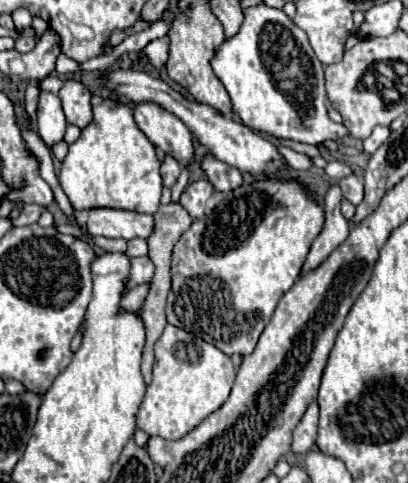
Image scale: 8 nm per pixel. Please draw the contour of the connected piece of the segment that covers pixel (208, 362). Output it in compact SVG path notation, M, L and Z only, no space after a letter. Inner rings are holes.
M170 324L164 328L160 340L156 342L154 352L154 378L140 404L136 424L150 436L180 440L228 400L236 370L230 356L226 356L222 350ZM190 346L194 346L194 350L198 352L194 360L188 356Z

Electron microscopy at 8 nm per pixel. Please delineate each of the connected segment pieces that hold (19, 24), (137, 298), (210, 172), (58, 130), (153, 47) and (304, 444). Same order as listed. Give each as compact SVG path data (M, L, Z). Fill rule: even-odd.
M18 8L12 12L12 18L14 18L14 24L16 28L26 28L32 24L32 14L26 10L26 8Z
M144 282L144 284L138 284L136 288L132 288L132 290L124 296L122 308L124 308L124 310L138 310L138 308L142 306L148 290L150 290L150 282Z
M206 154L204 156L200 168L202 168L202 172L206 174L206 180L214 186L216 192L236 190L244 182L244 174L238 168L228 166L226 162L214 158L212 154Z
M42 90L38 98L38 134L48 148L58 144L66 132L66 118L60 106L60 98Z
M164 36L164 38L158 38L158 40L150 42L144 48L144 54L156 68L162 68L166 64L166 58L168 58L168 38Z
M312 402L308 406L306 414L302 416L302 420L298 422L298 426L294 428L292 450L298 454L312 450L314 442L316 442L316 430L318 430L318 404Z

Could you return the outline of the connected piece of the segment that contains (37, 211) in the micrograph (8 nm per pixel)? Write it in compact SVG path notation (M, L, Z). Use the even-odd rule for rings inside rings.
M28 204L28 206L24 206L24 210L20 212L20 218L16 218L14 220L14 224L16 226L26 226L26 224L34 224L34 222L38 222L38 218L40 218L40 214L42 214L42 206L38 206L38 204Z

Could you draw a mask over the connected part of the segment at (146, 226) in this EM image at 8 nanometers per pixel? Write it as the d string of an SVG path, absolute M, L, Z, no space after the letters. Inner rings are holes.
M98 208L90 212L74 212L74 216L94 236L124 238L128 242L134 238L148 240L154 232L154 216L150 214Z

